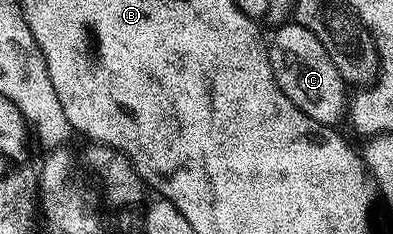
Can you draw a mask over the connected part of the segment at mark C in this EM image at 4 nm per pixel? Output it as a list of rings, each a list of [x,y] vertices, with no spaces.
[[[281,24],[268,39],[269,59],[275,72],[275,80],[279,88],[311,120],[320,122],[322,126],[332,127],[342,121],[347,110],[347,83],[342,78],[339,68],[331,64],[331,56],[327,56],[327,48],[315,40],[315,36],[307,28],[296,24]]]

